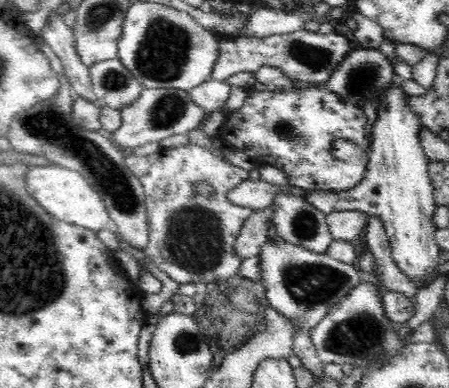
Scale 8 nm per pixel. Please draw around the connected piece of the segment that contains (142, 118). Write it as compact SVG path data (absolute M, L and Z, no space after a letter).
M143 88L134 102L120 109L120 114L122 124L110 138L125 153L148 142L160 142L174 134L187 134L201 128L206 118L206 110L200 108L187 91L167 88Z

